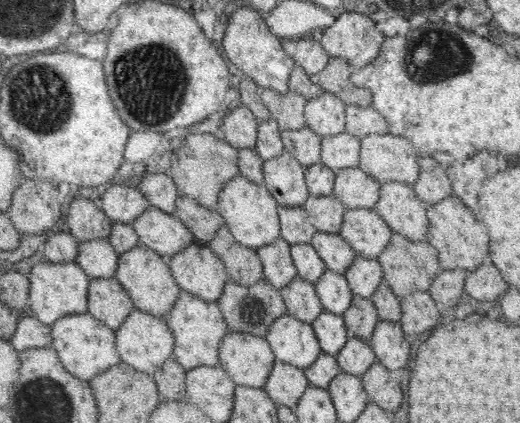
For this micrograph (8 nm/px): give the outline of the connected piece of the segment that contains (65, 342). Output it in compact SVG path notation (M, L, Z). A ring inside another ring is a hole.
M90 312L61 317L50 325L51 347L58 352L62 364L70 374L81 380L92 379L121 361L116 349L115 330L110 329Z

